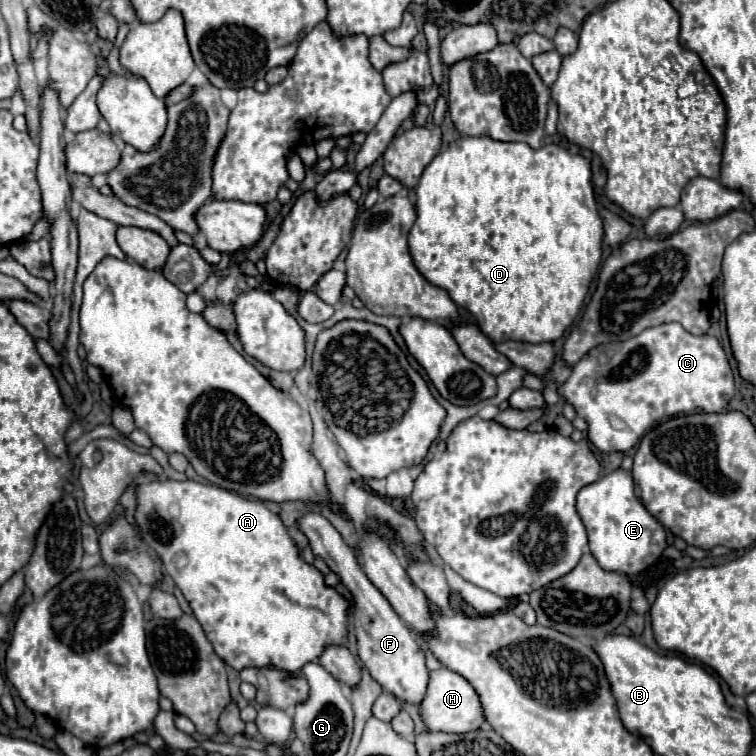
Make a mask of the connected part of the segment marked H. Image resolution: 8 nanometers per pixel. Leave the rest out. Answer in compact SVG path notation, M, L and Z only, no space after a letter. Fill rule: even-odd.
M437 669L429 671L429 685L425 691L425 697L419 703L419 715L429 731L443 731L443 733L467 733L473 729L479 729L483 719L481 703L475 693L475 689L451 669Z

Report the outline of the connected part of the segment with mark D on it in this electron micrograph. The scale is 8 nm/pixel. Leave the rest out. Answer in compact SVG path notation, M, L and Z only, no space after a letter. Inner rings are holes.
M459 137L447 149L443 149L423 171L417 183L417 219L409 231L409 251L415 261L415 267L421 275L437 287L443 287L449 297L461 307L467 309L479 323L479 329L491 337L495 343L503 339L521 339L527 343L543 343L559 339L571 321L577 317L583 299L589 291L589 281L597 273L601 263L601 239L603 239L603 221L597 215L597 203L593 197L593 179L591 179L591 159L571 153L561 145L543 145L531 149L527 143L517 141L495 141L491 137Z

